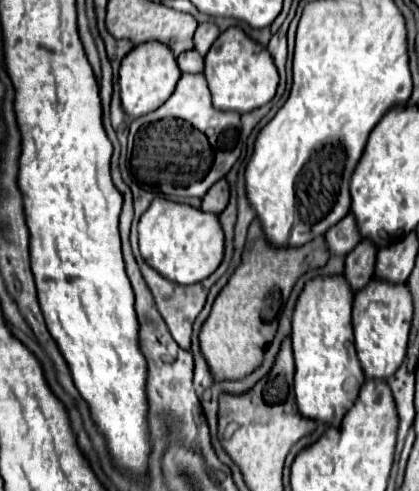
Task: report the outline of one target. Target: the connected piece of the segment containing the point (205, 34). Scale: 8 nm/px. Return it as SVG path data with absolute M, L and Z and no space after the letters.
M203 22L203 24L199 24L199 28L197 28L197 32L195 32L195 50L199 50L199 54L205 56L217 36L219 36L217 24L213 24L213 22Z

